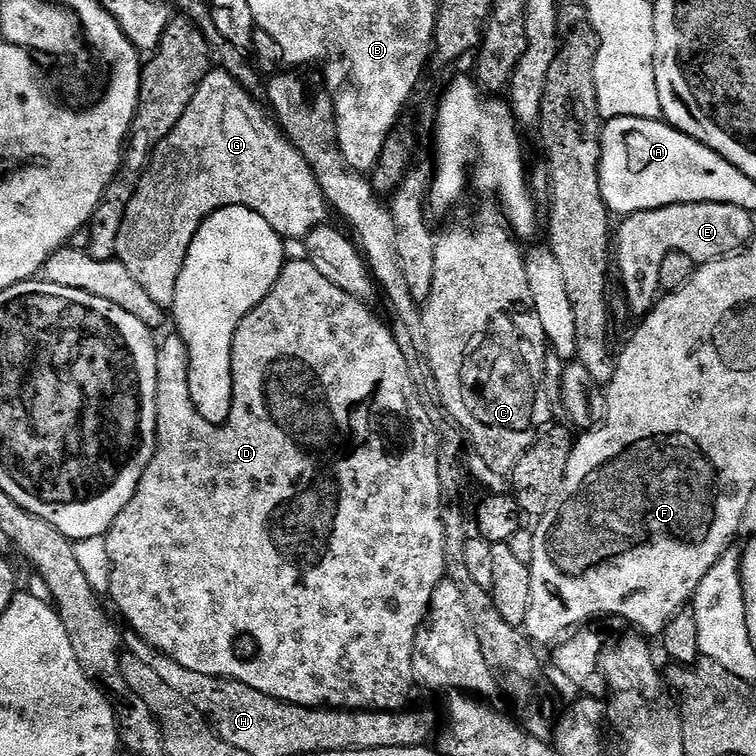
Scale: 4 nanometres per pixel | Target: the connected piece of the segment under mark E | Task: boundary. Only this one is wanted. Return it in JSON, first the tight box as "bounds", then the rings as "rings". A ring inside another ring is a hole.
{"bounds":[614,202,753,318],"rings":[[[710,202],[675,204],[623,217],[620,229],[614,232],[614,272],[620,275],[620,288],[629,310],[636,318],[652,311],[658,299],[660,266],[671,252],[681,252],[697,265],[722,260],[741,251],[753,239],[752,220],[753,213],[738,206]]]}

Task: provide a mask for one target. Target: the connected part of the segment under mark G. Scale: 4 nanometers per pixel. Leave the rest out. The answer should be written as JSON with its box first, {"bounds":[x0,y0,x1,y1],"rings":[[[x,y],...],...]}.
{"bounds":[115,71,330,310],"rings":[[[209,71],[208,75],[204,77],[204,81],[201,82],[200,89],[194,94],[194,98],[190,102],[186,114],[182,114],[178,126],[174,126],[174,130],[170,130],[168,137],[153,150],[152,159],[148,161],[148,166],[144,169],[144,173],[141,174],[138,186],[130,198],[130,206],[126,206],[126,214],[122,218],[122,226],[118,226],[115,259],[122,266],[126,266],[126,270],[130,270],[134,282],[138,282],[138,286],[142,286],[142,290],[159,308],[165,310],[171,309],[176,287],[178,286],[178,274],[184,265],[184,259],[188,253],[190,242],[194,238],[194,234],[198,234],[198,230],[202,226],[204,219],[210,214],[214,214],[218,210],[229,208],[230,206],[249,208],[258,213],[262,218],[266,218],[266,222],[270,222],[272,229],[288,242],[291,242],[291,240],[296,240],[296,242],[303,241],[304,237],[309,236],[314,228],[319,228],[325,223],[324,215],[329,215],[330,209],[324,199],[322,190],[318,186],[318,182],[314,178],[310,166],[301,158],[300,151],[294,145],[289,144],[287,139],[271,123],[268,125],[260,117],[259,110],[252,105],[251,98],[244,92],[247,91],[236,81],[235,75],[231,71]]]}

